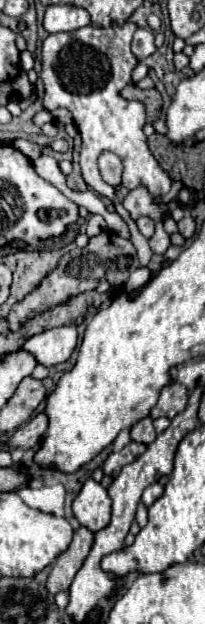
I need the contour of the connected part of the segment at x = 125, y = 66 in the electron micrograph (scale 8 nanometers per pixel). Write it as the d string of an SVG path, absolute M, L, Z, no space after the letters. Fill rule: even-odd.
M127 21L123 25L113 23L111 27L81 27L77 31L71 33L55 33L49 35L43 41L43 53L41 53L41 61L43 61L43 71L41 71L41 79L45 83L45 97L43 97L43 105L47 109L57 109L57 107L65 107L73 113L73 121L83 137L83 147L81 147L81 173L85 183L97 191L97 157L101 151L113 151L115 155L121 157L123 161L123 187L127 189L135 189L139 185L145 185L149 189L151 195L165 195L171 189L171 177L159 167L159 163L153 159L149 147L147 147L147 137L143 133L143 125L145 125L145 105L141 101L125 101L119 91L131 83L131 71L137 65L137 59L131 53L131 39L135 33L137 25Z

